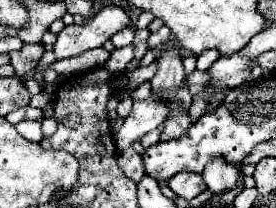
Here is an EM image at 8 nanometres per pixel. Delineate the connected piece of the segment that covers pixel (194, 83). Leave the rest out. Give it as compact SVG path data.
M194 71L188 79L188 87L190 87L190 95L198 95L206 89L206 83L210 81L210 75L206 75L204 71Z

